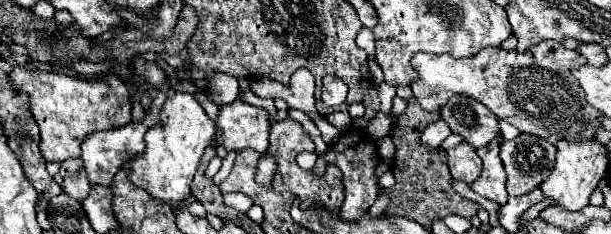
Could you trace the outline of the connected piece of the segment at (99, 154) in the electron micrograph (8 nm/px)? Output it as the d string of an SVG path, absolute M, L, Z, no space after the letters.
M158 92L152 100L152 106L148 112L144 112L144 118L138 120L138 122L128 122L126 126L122 128L116 128L116 130L108 130L108 132L100 132L100 134L90 134L90 138L86 138L86 142L82 144L82 162L84 162L84 170L88 174L88 180L90 180L90 186L112 186L114 182L114 174L128 162L128 158L136 156L136 154L142 154L144 150L144 134L154 128L154 126L160 126L162 120L160 120L160 110L166 102L166 94L164 92Z

